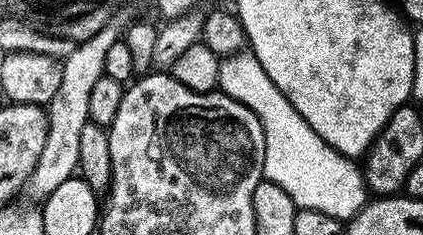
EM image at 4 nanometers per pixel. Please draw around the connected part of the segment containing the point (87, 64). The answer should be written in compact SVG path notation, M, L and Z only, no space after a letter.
M108 24L87 42L74 47L72 54L62 63L62 85L48 105L44 150L29 183L30 189L33 188L40 198L48 198L59 186L63 186L64 182L71 180L80 169L81 132L89 123L91 90L105 75L108 51L120 43L120 40L121 30L118 30L115 24Z

